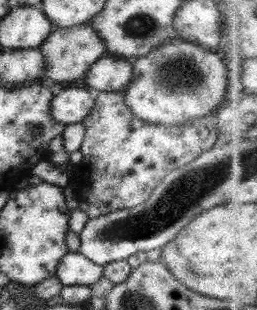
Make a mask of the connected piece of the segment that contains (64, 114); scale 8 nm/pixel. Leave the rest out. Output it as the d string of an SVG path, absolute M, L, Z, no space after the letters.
M62 86L54 92L49 103L49 115L64 126L79 123L93 109L94 100L89 97L87 88Z

